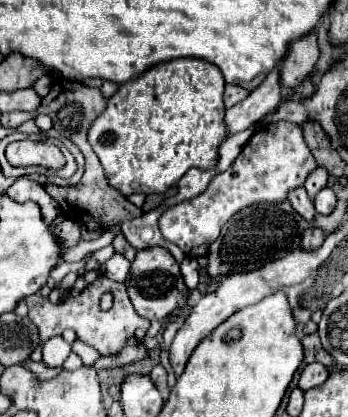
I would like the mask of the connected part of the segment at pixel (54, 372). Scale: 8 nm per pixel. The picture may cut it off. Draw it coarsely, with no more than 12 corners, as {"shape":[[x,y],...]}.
{"shape":[[45,363],[27,365],[39,379],[53,379],[63,371],[63,367],[47,367]]}

